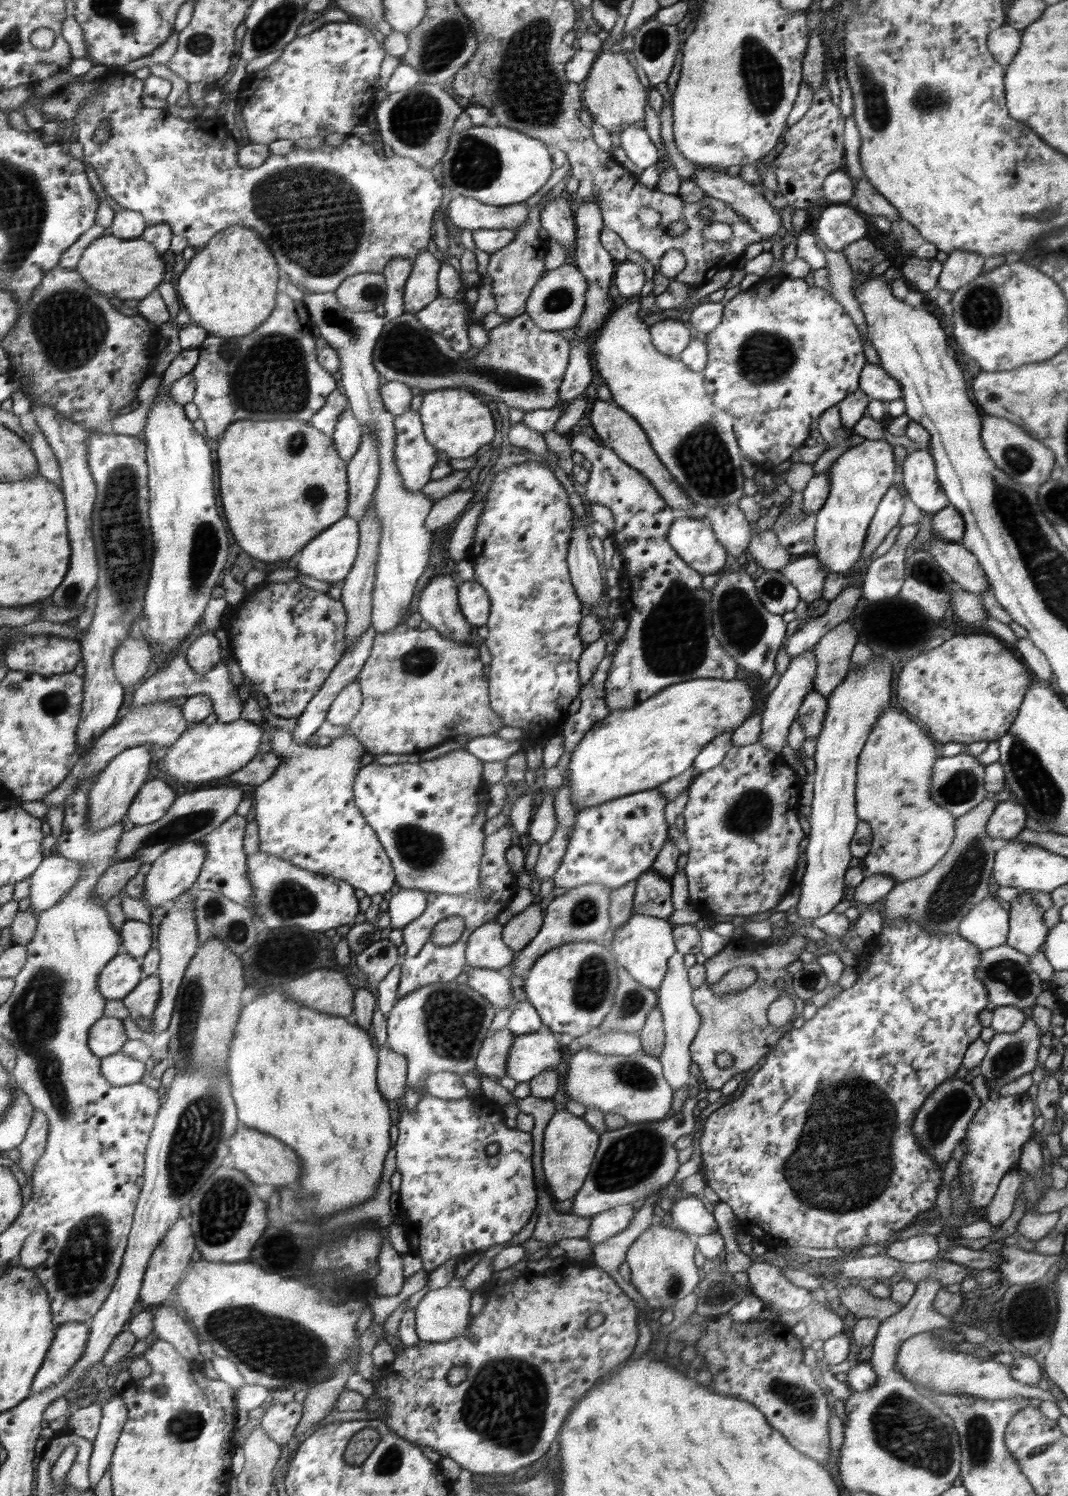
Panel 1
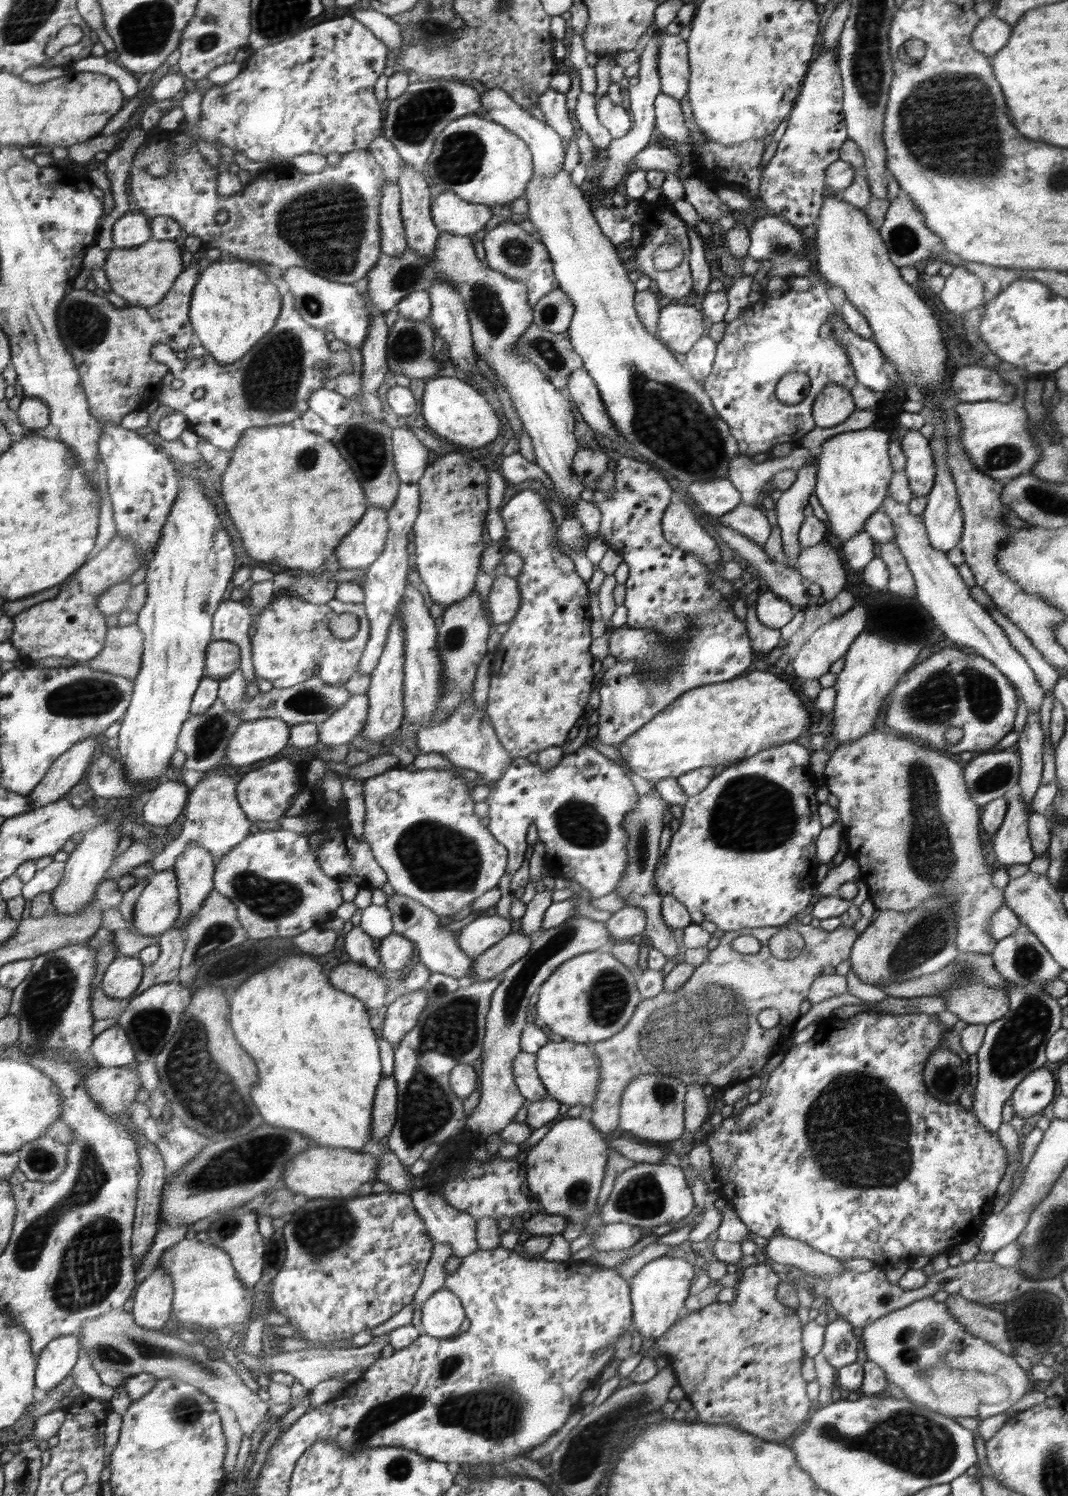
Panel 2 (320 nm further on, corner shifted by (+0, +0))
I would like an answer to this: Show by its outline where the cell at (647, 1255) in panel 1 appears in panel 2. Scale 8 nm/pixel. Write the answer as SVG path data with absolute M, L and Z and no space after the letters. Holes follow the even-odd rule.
M666 1254L651 1259L635 1276L631 1285L632 1302L634 1303L634 1323L644 1340L658 1340L666 1334L681 1316L681 1310L688 1298L688 1288L692 1283L696 1270L686 1260L680 1260L680 1254Z

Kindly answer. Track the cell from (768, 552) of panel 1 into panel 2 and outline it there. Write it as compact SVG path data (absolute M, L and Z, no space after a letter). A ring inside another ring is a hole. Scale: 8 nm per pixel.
M740 503L736 508L719 516L724 527L733 528L758 545L764 545L770 536L770 524L760 508L752 508L751 504Z

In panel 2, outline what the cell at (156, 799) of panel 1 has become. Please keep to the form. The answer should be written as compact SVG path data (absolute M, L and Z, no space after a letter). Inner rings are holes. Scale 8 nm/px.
M164 780L145 795L144 820L153 826L169 826L182 814L188 790L179 781Z

